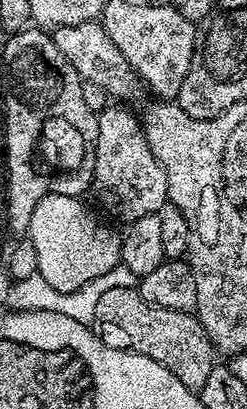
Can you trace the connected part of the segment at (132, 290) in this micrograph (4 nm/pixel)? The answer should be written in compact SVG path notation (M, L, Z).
M132 286L112 287L102 292L92 315L96 318L95 330L106 346L119 351L137 351L158 361L158 365L170 369L170 373L187 387L199 389L206 385L206 377L210 377L214 365L214 348L201 338L200 321L195 314L150 305L150 301L143 299L139 290Z

